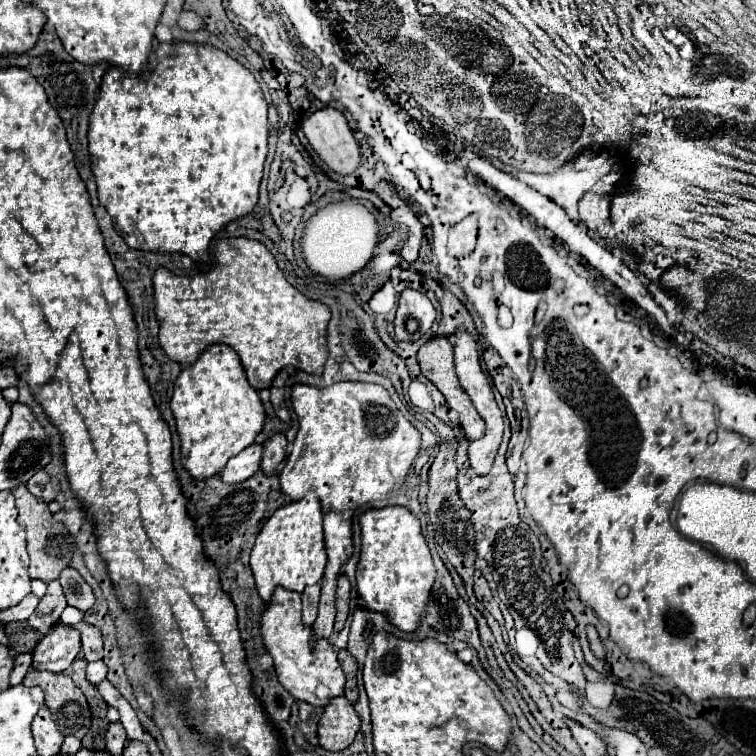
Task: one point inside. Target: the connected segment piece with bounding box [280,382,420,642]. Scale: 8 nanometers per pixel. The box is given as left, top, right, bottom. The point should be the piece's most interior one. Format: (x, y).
(353, 446)

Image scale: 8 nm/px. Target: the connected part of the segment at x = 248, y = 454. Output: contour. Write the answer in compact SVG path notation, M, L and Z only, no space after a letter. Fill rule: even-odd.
M254 442L226 462L226 466L220 472L220 478L228 484L246 480L260 468L260 460L262 460L262 448L260 448L260 444Z

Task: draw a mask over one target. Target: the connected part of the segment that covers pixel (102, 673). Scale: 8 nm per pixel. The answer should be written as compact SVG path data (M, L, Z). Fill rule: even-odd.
M100 660L100 662L92 662L92 664L88 664L88 668L86 668L86 678L88 678L88 682L92 682L92 684L100 684L104 678L106 678L106 674L108 674L108 666Z

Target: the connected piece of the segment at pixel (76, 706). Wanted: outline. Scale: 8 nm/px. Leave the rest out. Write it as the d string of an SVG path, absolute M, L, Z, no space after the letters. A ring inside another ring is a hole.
M30 670L24 676L24 686L40 686L46 694L46 706L52 712L56 728L68 736L82 738L90 728L90 706L66 672Z

